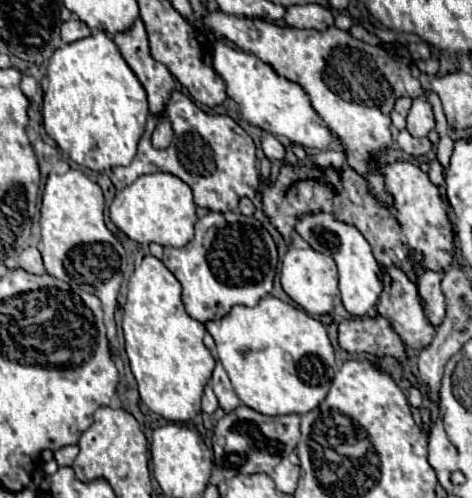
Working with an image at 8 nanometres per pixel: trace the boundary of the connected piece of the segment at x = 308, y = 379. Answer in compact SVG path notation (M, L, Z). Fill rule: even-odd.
M266 295L256 307L232 307L222 319L208 321L206 329L214 337L218 359L224 365L236 395L246 407L252 407L262 415L304 415L324 401L338 367L324 325L312 319L306 311Z

